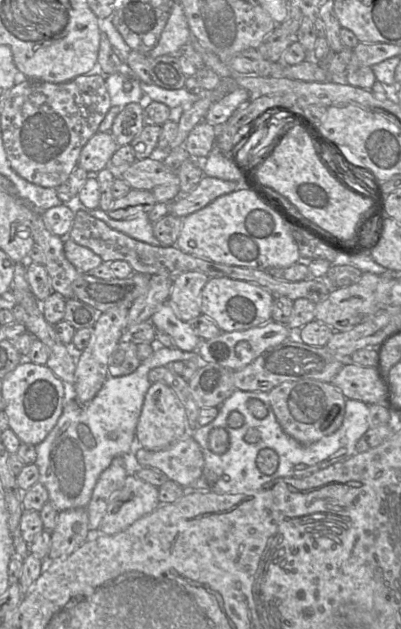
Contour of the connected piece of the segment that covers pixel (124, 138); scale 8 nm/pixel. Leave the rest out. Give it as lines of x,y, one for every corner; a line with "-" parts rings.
141,103
126,105
115,118
110,130
118,146
129,145
145,127

